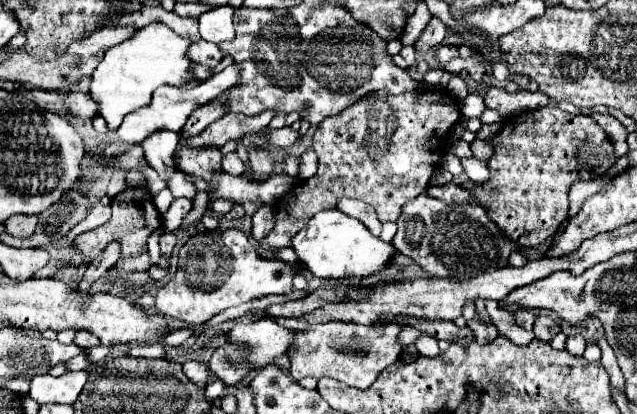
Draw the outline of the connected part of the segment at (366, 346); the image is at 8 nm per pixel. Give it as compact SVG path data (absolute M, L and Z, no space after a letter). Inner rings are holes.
M324 323L308 331L296 331L290 349L296 347L296 353L290 355L290 375L300 381L304 377L332 377L340 383L346 383L356 389L368 389L372 381L382 373L384 367L394 363L402 347L396 343L400 325L390 323L386 329L368 329L354 323Z

